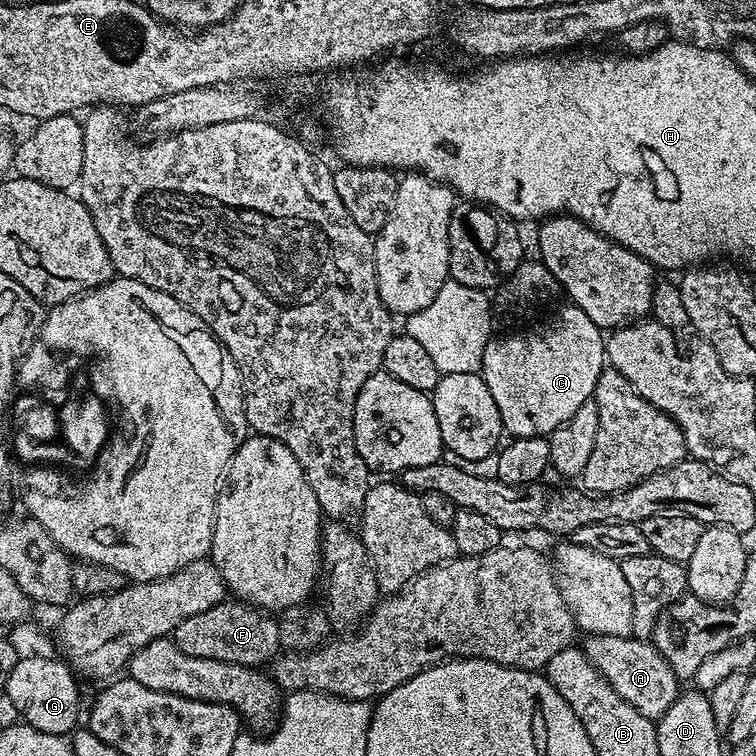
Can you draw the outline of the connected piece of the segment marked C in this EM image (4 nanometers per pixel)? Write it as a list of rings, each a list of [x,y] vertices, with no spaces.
[[[567,306],[560,312],[553,328],[545,330],[541,336],[504,336],[501,340],[489,339],[484,351],[482,375],[490,394],[494,394],[494,406],[498,406],[504,432],[509,437],[542,436],[549,437],[552,431],[562,426],[578,411],[582,402],[593,399],[598,386],[598,378],[606,367],[605,333],[582,310]]]

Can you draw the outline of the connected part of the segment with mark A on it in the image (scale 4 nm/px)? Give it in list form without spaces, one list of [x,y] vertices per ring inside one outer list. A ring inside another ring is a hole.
[[[588,636],[582,644],[586,658],[614,686],[614,690],[630,702],[642,715],[650,721],[659,720],[666,710],[676,701],[682,691],[681,681],[676,679],[674,670],[670,670],[670,662],[662,658],[662,654],[647,640],[638,640],[635,636]]]

